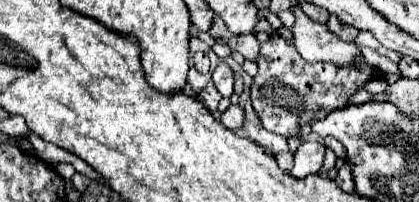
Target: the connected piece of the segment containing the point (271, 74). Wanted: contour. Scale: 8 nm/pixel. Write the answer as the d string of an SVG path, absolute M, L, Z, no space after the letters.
M271 37L261 45L257 65L259 73L253 77L251 101L263 129L281 137L293 137L301 125L311 125L319 119L325 119L333 109L345 107L347 97L353 95L359 85L379 75L365 61L359 63L359 67L347 69L335 67L333 63L307 63L283 37Z

